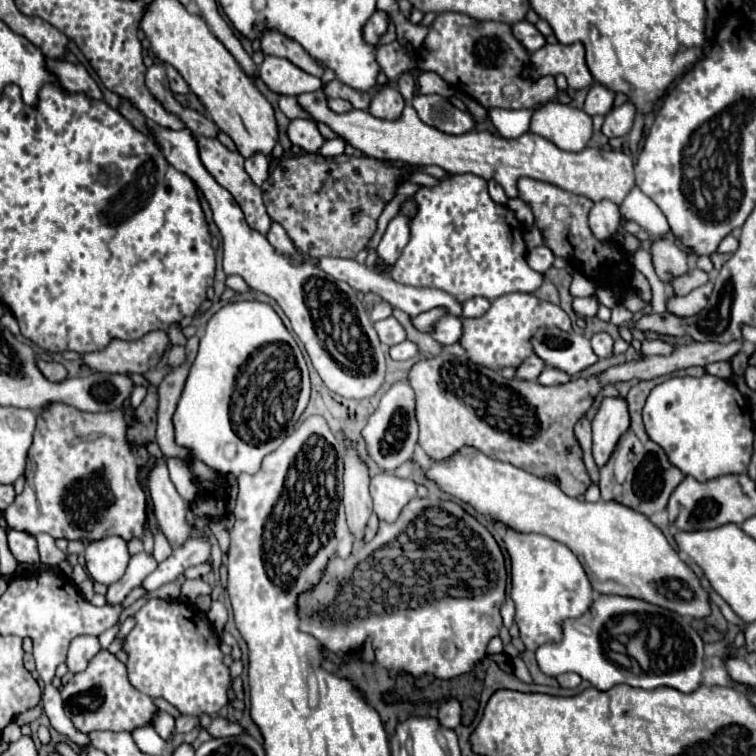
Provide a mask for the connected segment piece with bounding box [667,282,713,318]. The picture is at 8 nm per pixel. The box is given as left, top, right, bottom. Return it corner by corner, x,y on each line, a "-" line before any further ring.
707,282
699,286
697,290
691,290
685,296
677,294
667,294
667,314
677,314
679,318
689,318
697,312
701,312
707,304
707,296
711,294
713,282

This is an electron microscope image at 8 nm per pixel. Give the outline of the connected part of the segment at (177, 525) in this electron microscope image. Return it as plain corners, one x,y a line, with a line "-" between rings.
165,458
157,460
157,466
149,472
147,484
155,504
155,516
159,520
159,528
163,530
171,546
183,546
193,534
193,530
189,530
189,520
185,514
189,506
177,494
173,482
169,480

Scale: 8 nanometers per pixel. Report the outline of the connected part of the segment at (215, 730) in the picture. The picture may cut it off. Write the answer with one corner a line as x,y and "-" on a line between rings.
213,718
211,726
207,728
207,732
213,736
213,738
225,738
225,736
237,736
237,734
243,734
243,726
239,722
229,722
227,718

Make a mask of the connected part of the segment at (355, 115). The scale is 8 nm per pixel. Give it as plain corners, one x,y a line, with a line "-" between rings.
323,90
297,96
299,104
313,116
313,120
329,124
345,142
353,144
365,156
377,160
401,160
409,166
441,166
451,174
477,174
485,180
497,180
503,186
507,198
517,198
517,180
523,176
555,184
563,190
589,196
593,202
603,198
621,204
627,192
635,186
633,160
623,150
585,148
581,152
559,150
549,140
525,132
519,138
501,138
491,132
467,132
461,136
441,134
421,122
411,104
405,106
399,120
379,120
363,110
351,110
347,114
333,114
327,108
327,96

